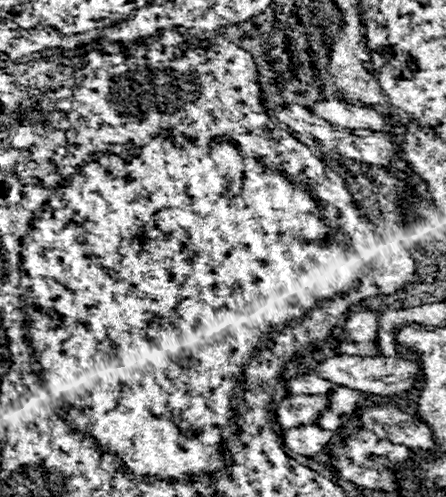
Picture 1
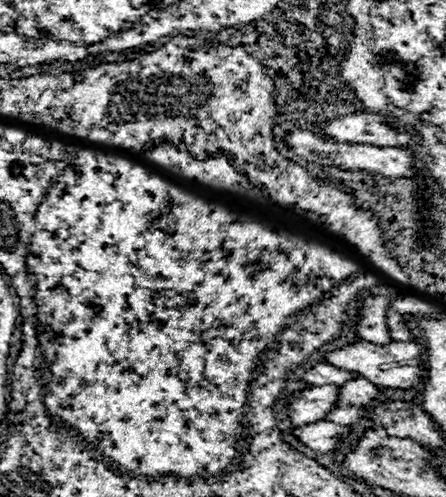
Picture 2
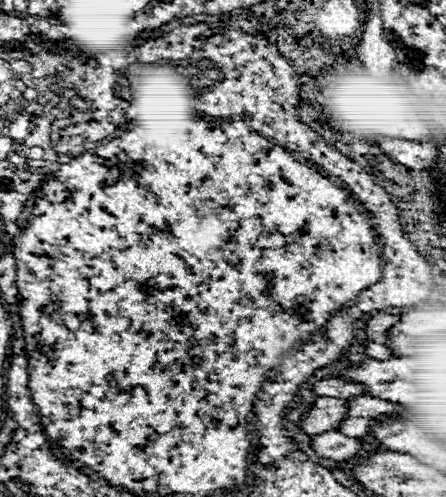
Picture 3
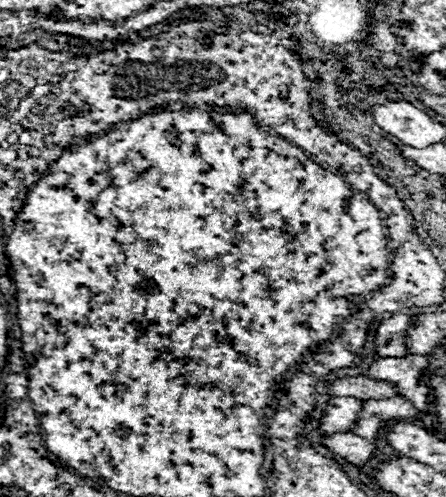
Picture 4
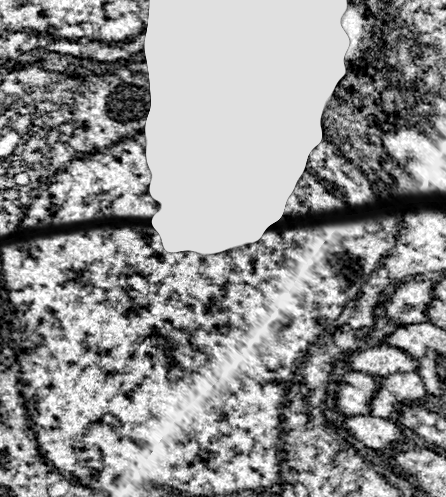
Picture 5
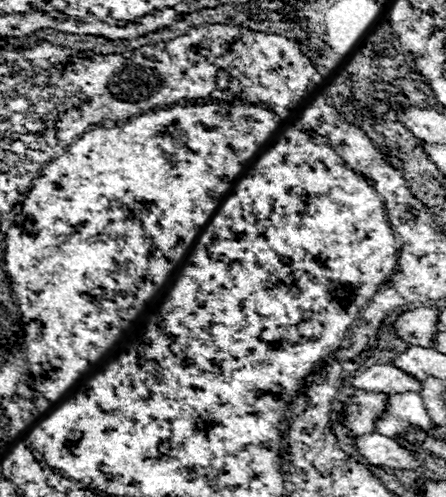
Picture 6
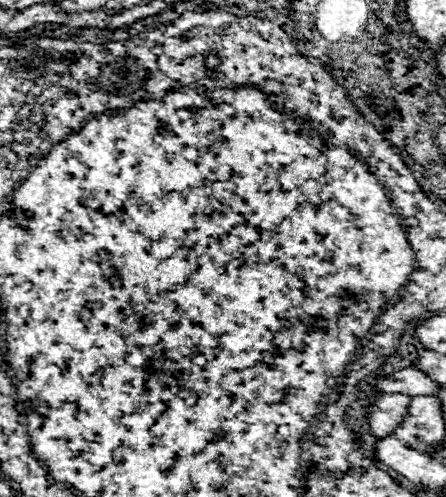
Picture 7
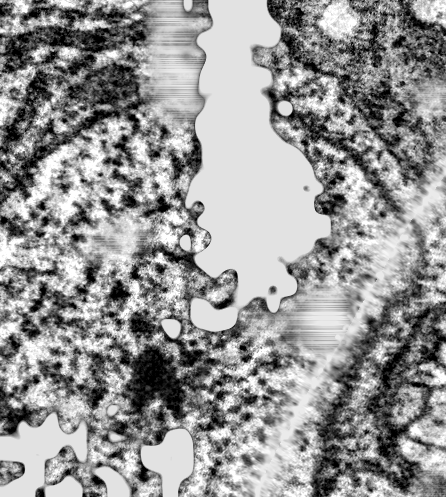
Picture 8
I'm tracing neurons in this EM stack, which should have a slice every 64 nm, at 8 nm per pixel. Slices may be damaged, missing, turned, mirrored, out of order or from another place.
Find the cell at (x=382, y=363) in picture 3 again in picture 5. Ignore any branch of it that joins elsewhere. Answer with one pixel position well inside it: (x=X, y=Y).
(x=424, y=342)

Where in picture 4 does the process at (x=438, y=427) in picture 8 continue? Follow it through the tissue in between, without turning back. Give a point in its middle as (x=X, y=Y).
(x=376, y=412)

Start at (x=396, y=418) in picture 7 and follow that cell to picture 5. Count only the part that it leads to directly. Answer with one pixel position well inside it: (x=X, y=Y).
(x=354, y=391)

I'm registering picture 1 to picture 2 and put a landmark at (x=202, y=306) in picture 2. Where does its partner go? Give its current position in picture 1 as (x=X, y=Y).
(x=188, y=327)

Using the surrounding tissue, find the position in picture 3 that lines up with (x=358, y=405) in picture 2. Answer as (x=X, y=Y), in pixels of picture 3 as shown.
(x=352, y=418)

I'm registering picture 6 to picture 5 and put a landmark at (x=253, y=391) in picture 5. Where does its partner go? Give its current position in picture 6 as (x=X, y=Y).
(x=242, y=404)

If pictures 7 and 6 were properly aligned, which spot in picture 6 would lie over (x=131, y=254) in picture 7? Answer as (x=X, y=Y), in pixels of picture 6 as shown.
(x=145, y=266)

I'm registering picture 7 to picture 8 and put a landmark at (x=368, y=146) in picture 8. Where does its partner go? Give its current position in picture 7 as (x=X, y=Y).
(x=373, y=138)

